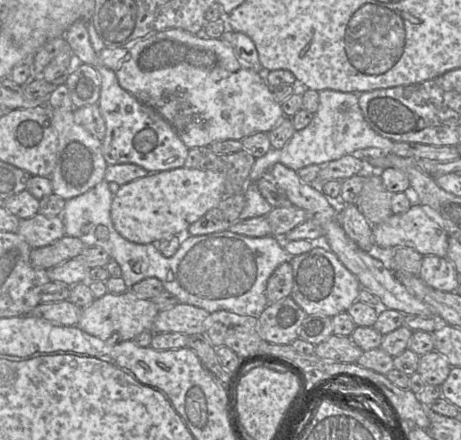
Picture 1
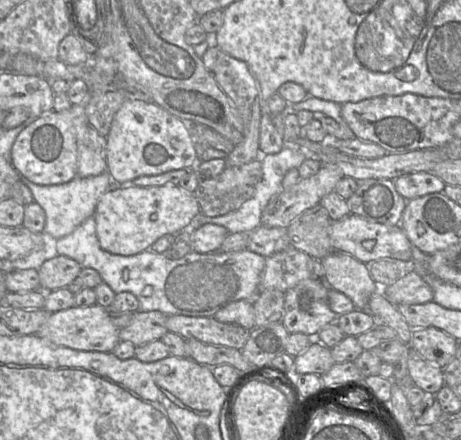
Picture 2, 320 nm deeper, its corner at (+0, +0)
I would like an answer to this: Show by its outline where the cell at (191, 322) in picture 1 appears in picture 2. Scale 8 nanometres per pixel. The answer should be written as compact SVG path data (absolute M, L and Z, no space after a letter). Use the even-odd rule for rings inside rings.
M138 311L129 325L120 329L120 340L130 341L136 347L161 340L168 332L166 321L167 315L159 311Z

